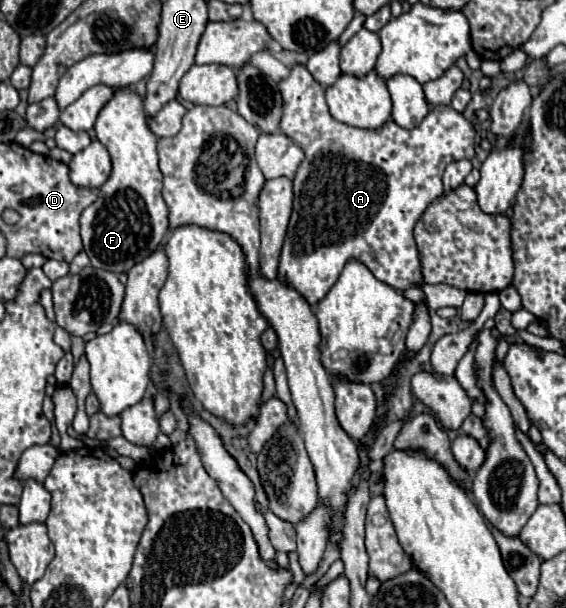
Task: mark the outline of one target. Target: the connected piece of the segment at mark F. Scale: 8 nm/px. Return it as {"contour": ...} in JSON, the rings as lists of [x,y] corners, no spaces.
{"contour":[[[120,89],[100,111],[96,125],[94,125],[98,141],[108,149],[112,159],[112,173],[108,181],[100,187],[98,199],[86,207],[80,215],[80,235],[84,243],[84,251],[90,257],[90,263],[96,269],[106,269],[116,275],[128,273],[134,263],[140,263],[148,255],[154,253],[164,243],[166,233],[170,231],[170,221],[166,219],[168,207],[162,199],[162,171],[158,167],[158,155],[156,155],[156,143],[158,137],[148,129],[146,115],[140,97],[132,89]]]}

